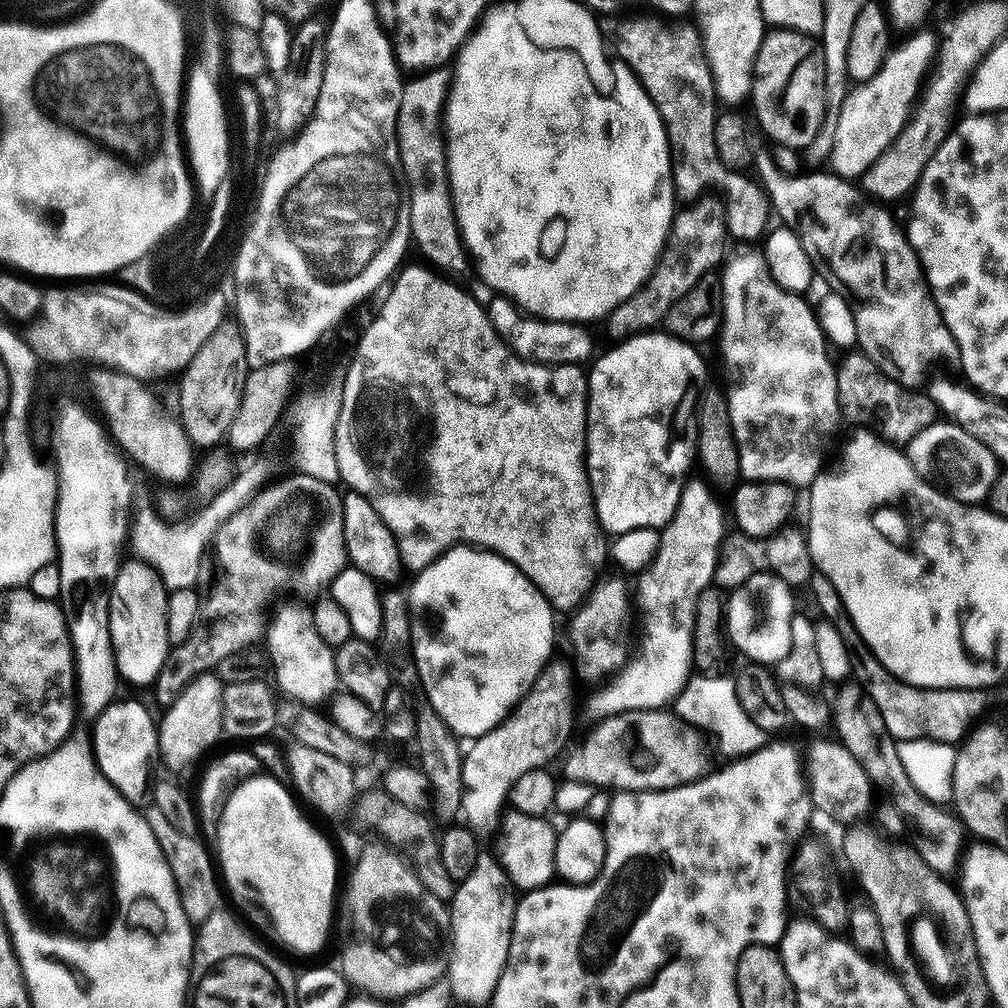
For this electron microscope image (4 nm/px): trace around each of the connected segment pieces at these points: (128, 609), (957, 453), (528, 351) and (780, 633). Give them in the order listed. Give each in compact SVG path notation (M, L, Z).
M128 558L121 563L116 572L111 593L112 597L108 603L108 625L119 679L121 681L129 680L132 684L151 685L155 681L156 675L162 670L170 651L168 627L166 626L169 589L164 587L163 578L151 563L140 558Z
M937 422L926 426L906 446L910 466L935 488L963 504L979 505L992 489L996 480L998 461L996 456L978 442L959 424Z
M499 294L487 301L488 317L510 351L533 364L579 364L591 361L592 336L587 332L585 325L571 320L541 320L525 314L506 296Z
M769 572L754 574L754 578L750 578L742 586L731 589L726 600L726 631L731 647L735 651L737 648L749 661L765 666L775 666L782 658L786 658L786 650L790 650L790 622L797 611L796 604L792 601L792 592L789 584Z

